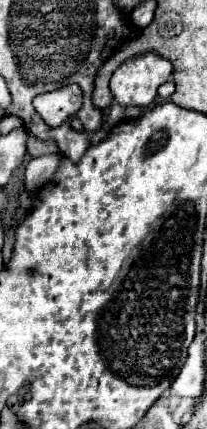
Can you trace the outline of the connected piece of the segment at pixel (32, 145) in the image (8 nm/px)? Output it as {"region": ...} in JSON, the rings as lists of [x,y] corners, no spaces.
{"region":[[[27,134],[27,152],[35,158],[35,156],[43,156],[43,154],[53,154],[53,152],[59,152],[59,148],[55,146],[55,142],[51,140],[39,140],[39,138],[33,138],[33,134]]]}

